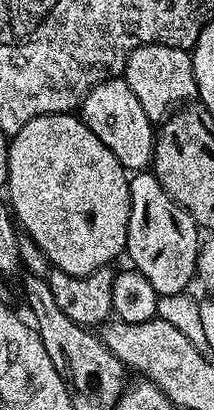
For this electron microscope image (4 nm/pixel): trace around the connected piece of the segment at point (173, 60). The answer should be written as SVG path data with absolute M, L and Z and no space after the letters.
M144 44L135 48L124 64L122 79L128 83L130 90L134 90L142 110L146 110L146 118L150 118L156 126L163 124L185 102L197 99L192 54L186 48L165 44Z

